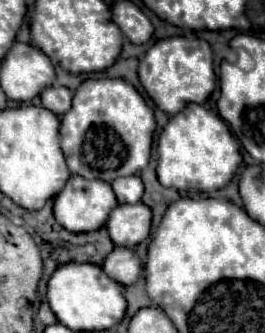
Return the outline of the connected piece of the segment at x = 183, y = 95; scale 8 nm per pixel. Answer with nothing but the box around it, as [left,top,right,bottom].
[138,36,216,114]

